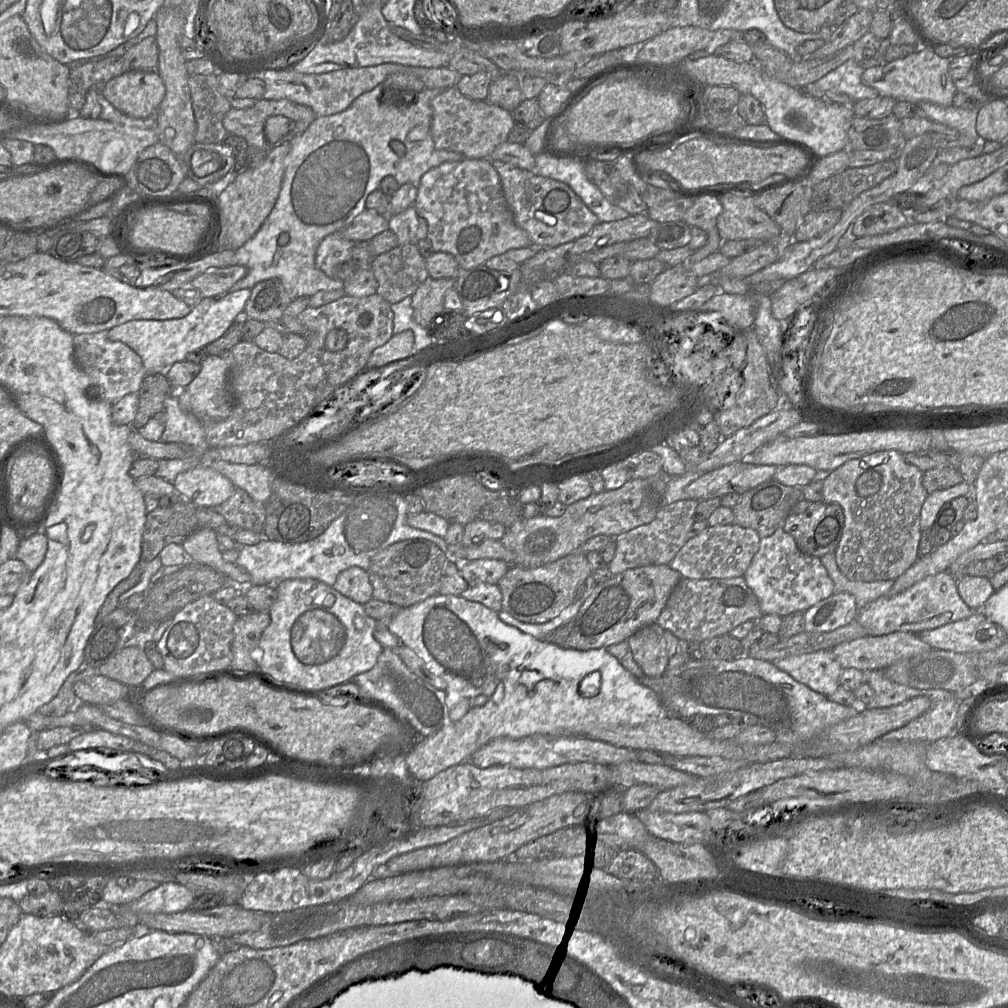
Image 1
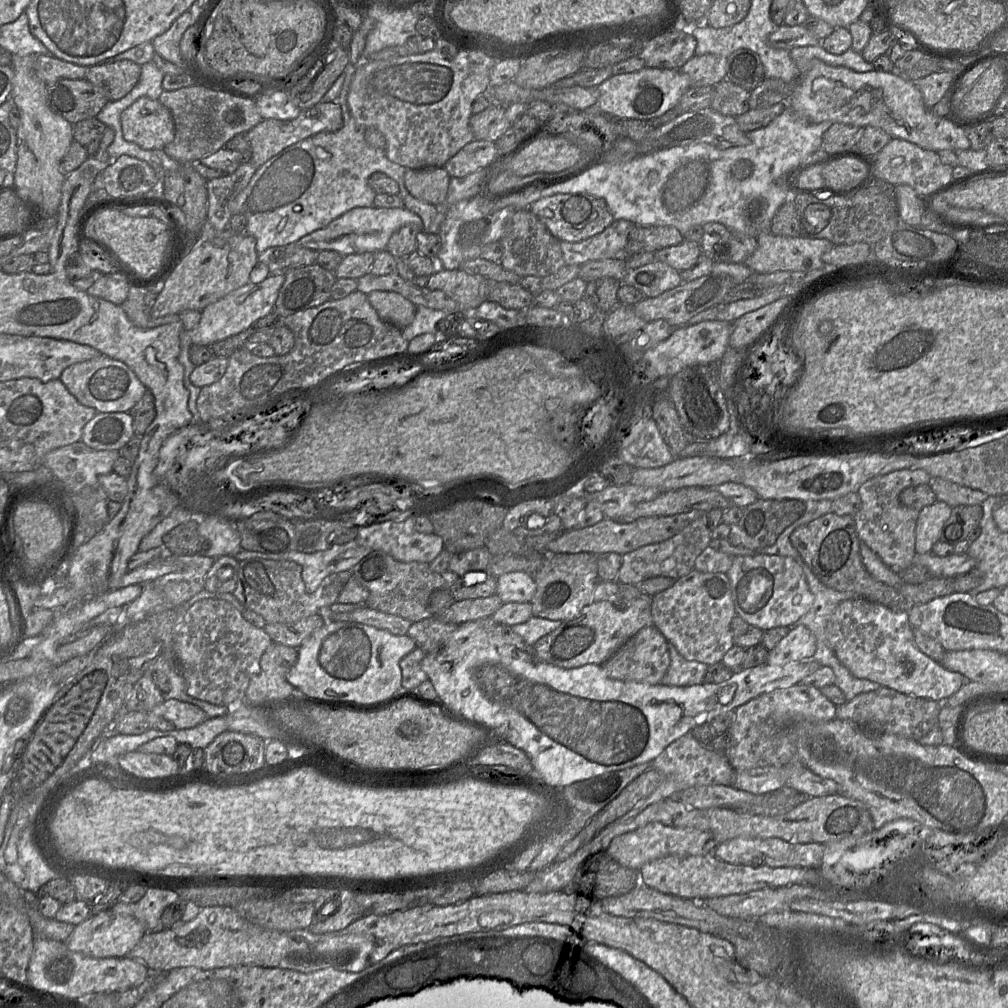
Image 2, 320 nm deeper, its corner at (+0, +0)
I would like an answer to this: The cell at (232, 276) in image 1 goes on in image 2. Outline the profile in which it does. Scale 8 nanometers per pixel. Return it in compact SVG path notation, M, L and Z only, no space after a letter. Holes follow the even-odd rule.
M357 207L331 221L325 228L315 230L300 238L297 245L314 251L332 250L347 256L349 254L385 250L391 235L406 225L423 230L422 219L414 212L402 208Z

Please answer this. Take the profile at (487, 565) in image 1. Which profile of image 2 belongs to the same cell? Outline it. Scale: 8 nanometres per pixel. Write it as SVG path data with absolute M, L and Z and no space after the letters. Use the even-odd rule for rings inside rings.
M514 571L497 577L496 595L504 603L529 602L536 590L533 575Z

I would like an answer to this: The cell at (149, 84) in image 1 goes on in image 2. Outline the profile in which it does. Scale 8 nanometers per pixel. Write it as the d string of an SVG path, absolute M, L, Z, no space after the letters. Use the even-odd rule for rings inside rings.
M143 96L120 116L123 137L145 150L163 150L175 137L170 111L159 100Z

